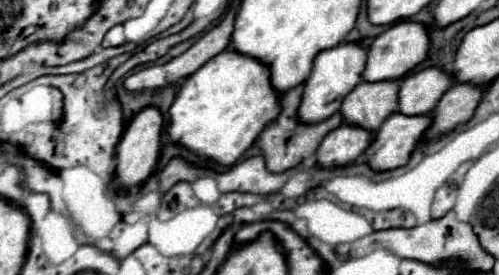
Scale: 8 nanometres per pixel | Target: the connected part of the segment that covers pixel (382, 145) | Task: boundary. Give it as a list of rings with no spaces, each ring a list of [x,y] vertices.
[[[392,113],[382,125],[380,129],[374,133],[374,143],[368,149],[368,163],[374,171],[386,171],[386,169],[396,169],[402,167],[410,161],[412,151],[416,149],[416,145],[424,139],[426,131],[432,125],[432,117],[430,115],[410,115],[406,117],[404,113]]]

